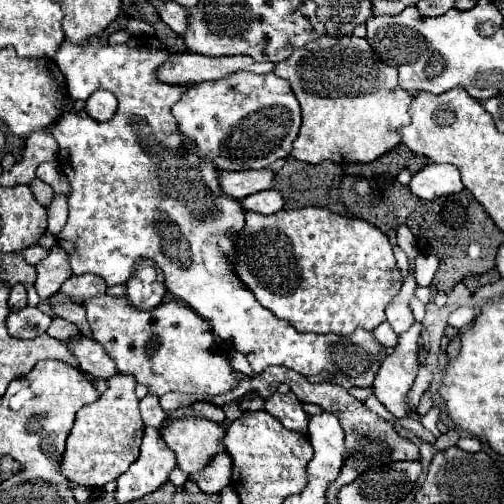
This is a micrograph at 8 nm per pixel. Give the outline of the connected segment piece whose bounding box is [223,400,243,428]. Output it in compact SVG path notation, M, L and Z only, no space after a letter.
M233 400L233 402L229 402L229 404L223 406L223 412L225 412L225 416L227 416L227 420L223 422L223 428L225 428L229 422L237 420L239 416L243 416L243 410L239 408L239 402L241 402L241 400Z

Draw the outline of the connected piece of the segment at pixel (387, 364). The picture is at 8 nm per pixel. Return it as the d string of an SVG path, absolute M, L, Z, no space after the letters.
M415 322L407 332L403 332L399 336L395 350L381 362L381 368L379 368L375 382L373 382L375 396L379 398L379 402L387 410L391 410L391 414L395 418L405 418L405 416L411 414L411 406L407 404L407 392L413 386L417 370L419 370L419 334L421 334L421 324Z

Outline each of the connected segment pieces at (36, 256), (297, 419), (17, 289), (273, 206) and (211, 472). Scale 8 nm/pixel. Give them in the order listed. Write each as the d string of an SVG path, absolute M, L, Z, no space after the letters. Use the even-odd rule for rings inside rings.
M35 244L35 246L31 246L31 248L25 248L23 252L19 252L29 264L39 264L43 258L47 258L47 254L49 254L49 248L43 248L43 246L39 246L39 244Z
M275 392L271 398L265 400L265 410L271 416L275 416L279 422L283 422L289 430L307 434L309 416L303 412L301 402L295 398L293 392L287 392L287 394Z
M16 284L11 288L9 306L11 310L21 310L27 306L27 290L22 284Z
M263 190L247 196L241 200L245 210L257 212L257 214L275 214L283 208L283 196L277 190Z
M223 452L221 456L215 456L215 460L211 460L211 464L207 464L207 468L199 472L199 476L193 476L193 480L199 484L199 488L205 494L217 494L225 486L229 486L231 468L233 468L233 460L227 452Z

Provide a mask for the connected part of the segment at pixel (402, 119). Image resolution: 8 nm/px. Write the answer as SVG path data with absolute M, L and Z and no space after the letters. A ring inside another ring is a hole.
M321 36L313 44L307 44L307 48L295 48L287 60L275 64L275 74L291 84L293 94L297 96L303 110L303 124L289 154L291 158L309 164L319 164L323 160L337 164L373 162L401 142L401 134L395 130L409 124L407 108L413 100L413 94L399 86L397 70L385 64L371 50L365 38Z

